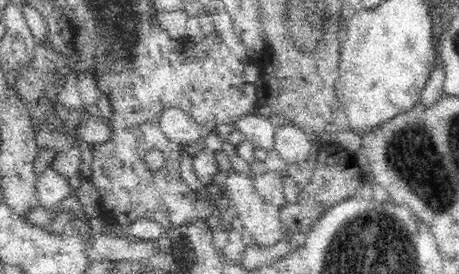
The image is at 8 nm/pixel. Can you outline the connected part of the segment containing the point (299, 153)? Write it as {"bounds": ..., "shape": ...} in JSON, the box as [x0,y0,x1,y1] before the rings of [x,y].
{"bounds":[274,125,310,163],"shape":[[[279,125],[274,135],[274,149],[280,153],[280,157],[286,163],[302,163],[310,157],[310,143],[308,135],[302,133],[294,125]]]}

